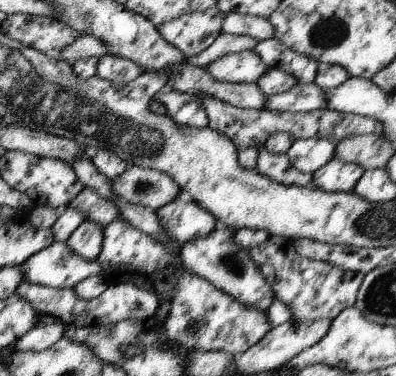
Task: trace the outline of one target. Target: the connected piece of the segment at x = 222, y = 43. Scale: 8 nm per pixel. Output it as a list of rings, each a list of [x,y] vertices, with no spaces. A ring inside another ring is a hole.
[[[220,33],[204,51],[194,55],[194,57],[185,57],[184,63],[198,65],[205,69],[208,63],[216,61],[222,55],[250,51],[254,49],[256,44],[256,39],[250,36]]]

